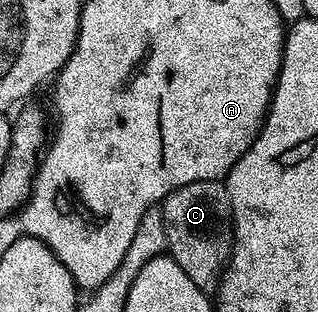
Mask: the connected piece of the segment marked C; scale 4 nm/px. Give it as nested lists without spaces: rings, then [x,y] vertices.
[[[207,179],[206,181],[194,181],[190,185],[176,187],[162,200],[164,207],[164,235],[168,238],[167,254],[172,256],[182,269],[206,293],[215,292],[220,285],[220,276],[224,274],[229,259],[232,257],[232,241],[234,232],[232,229],[232,206],[228,196],[228,188],[219,179]]]

